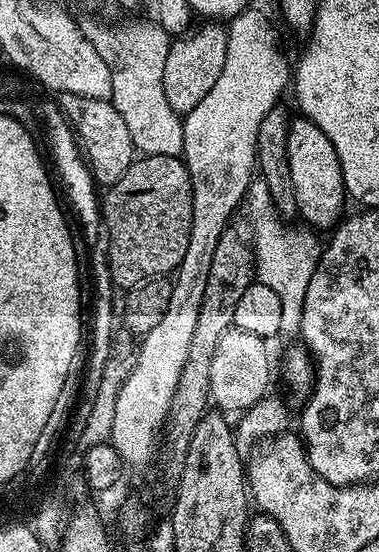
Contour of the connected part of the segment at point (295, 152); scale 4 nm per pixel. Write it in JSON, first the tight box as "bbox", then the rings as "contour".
{"bbox":[287,115,348,230],"contour":[[[298,115],[290,123],[287,155],[298,208],[297,216],[318,229],[333,230],[343,216],[342,208],[348,205],[344,175],[340,171],[340,159],[336,159],[336,147],[332,147],[328,135],[324,135],[324,131],[316,127],[316,123]]]}

